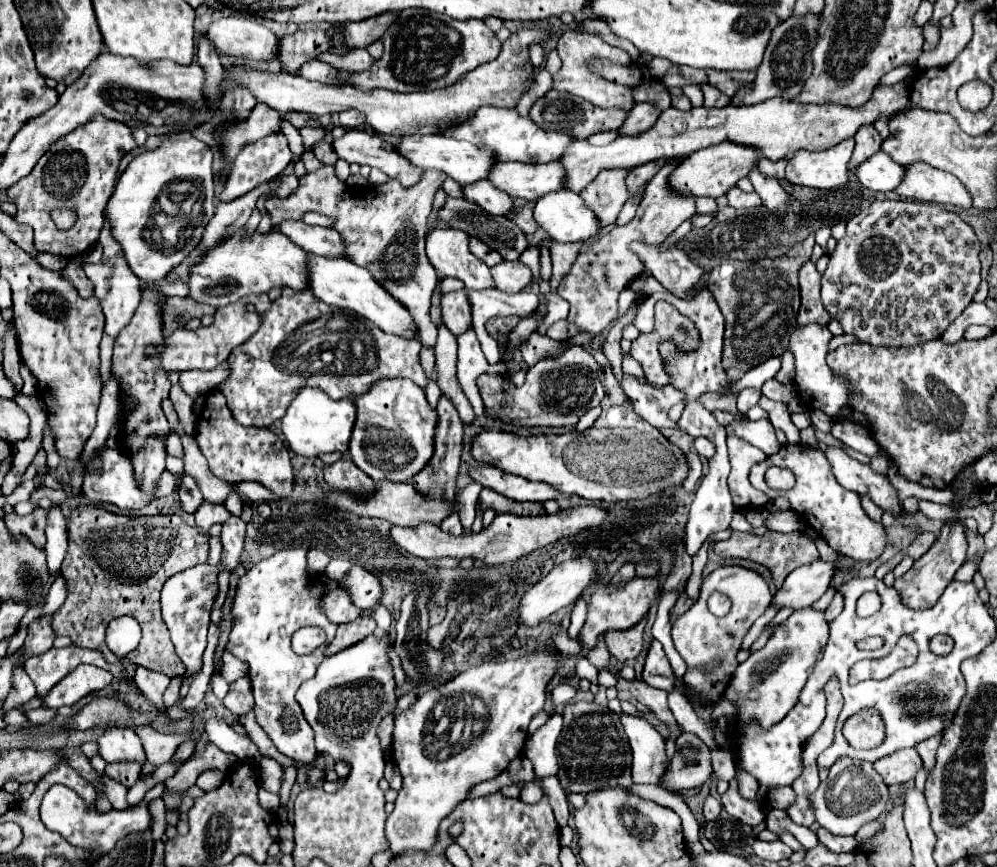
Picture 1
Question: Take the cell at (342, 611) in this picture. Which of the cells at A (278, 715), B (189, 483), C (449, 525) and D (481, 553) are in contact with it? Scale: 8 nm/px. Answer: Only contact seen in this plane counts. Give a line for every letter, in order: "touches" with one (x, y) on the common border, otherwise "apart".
A: touches (324, 612)
B: apart
C: apart
D: apart

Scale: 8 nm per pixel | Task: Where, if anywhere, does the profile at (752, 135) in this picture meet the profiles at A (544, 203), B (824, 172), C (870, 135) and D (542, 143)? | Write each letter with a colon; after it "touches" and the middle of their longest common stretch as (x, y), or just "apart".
A: touches (572, 191)
B: touches (823, 149)
C: touches (861, 128)
D: touches (567, 150)

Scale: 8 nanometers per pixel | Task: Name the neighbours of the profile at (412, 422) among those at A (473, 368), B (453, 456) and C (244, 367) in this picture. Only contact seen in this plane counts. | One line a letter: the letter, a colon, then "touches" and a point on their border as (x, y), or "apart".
A: apart
B: touches (434, 444)
C: touches (387, 379)

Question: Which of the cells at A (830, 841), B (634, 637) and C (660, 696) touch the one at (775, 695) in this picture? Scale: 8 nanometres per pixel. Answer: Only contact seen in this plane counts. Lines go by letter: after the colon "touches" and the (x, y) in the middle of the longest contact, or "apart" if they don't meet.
A: apart
B: apart
C: apart

